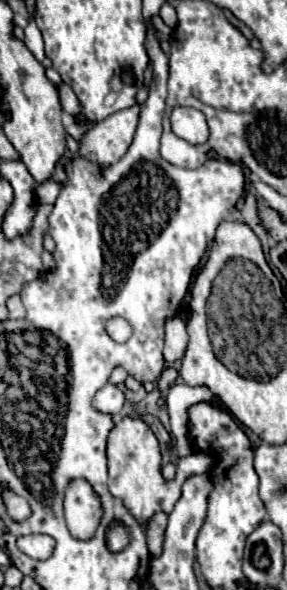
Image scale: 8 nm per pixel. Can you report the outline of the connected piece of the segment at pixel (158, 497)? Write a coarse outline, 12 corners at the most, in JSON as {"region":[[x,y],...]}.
{"region":[[124,415],[108,435],[108,489],[146,525],[170,513],[182,481],[210,471],[214,453],[182,457],[162,477],[160,445]]}

